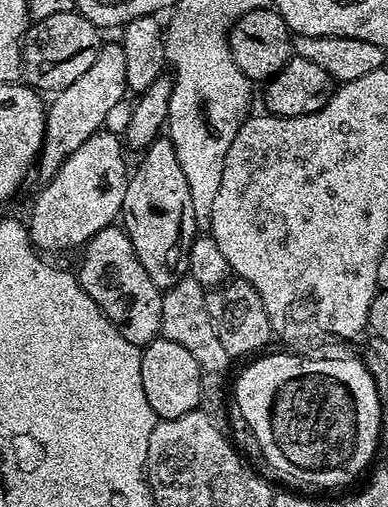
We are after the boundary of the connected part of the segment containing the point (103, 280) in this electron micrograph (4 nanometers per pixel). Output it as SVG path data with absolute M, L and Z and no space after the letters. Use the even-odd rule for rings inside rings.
M112 225L101 229L82 248L83 260L79 263L77 278L81 289L97 301L97 305L117 325L121 337L129 341L134 347L144 348L161 335L161 305L163 291L153 285L152 278L134 252L133 242L127 236L124 228Z

